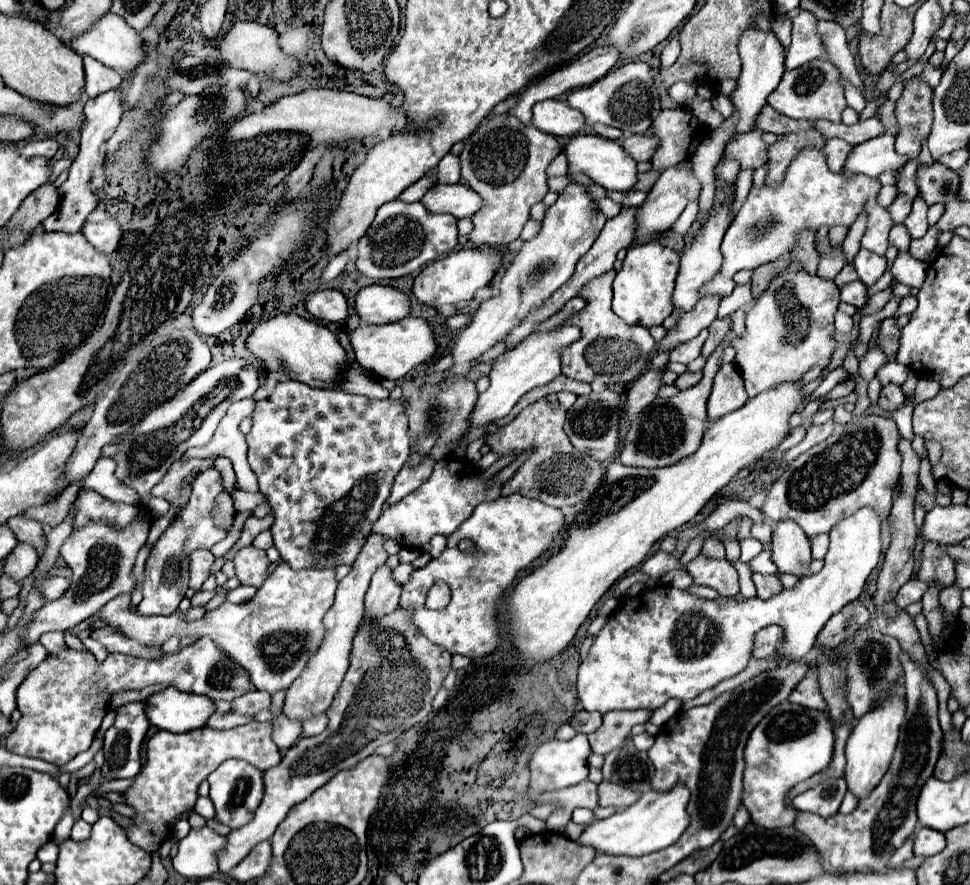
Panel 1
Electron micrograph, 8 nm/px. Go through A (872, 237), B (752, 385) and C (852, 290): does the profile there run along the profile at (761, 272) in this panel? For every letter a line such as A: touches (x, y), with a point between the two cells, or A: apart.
A: touches (772, 260)
B: touches (772, 279)
C: apart

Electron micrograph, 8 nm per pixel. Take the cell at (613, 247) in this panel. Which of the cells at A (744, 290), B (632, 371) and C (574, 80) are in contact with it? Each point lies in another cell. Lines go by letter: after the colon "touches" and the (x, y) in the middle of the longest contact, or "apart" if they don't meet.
A: apart
B: touches (594, 279)
C: apart

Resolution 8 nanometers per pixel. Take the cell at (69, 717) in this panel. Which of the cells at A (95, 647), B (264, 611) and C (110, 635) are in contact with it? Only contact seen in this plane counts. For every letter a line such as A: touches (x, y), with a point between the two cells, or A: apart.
A: touches (95, 657)
B: touches (229, 657)
C: touches (136, 655)

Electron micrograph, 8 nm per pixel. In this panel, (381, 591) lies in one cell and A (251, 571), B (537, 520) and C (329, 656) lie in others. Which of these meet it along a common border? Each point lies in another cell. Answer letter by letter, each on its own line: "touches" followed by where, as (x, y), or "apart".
A: apart
B: touches (400, 595)
C: touches (367, 590)

